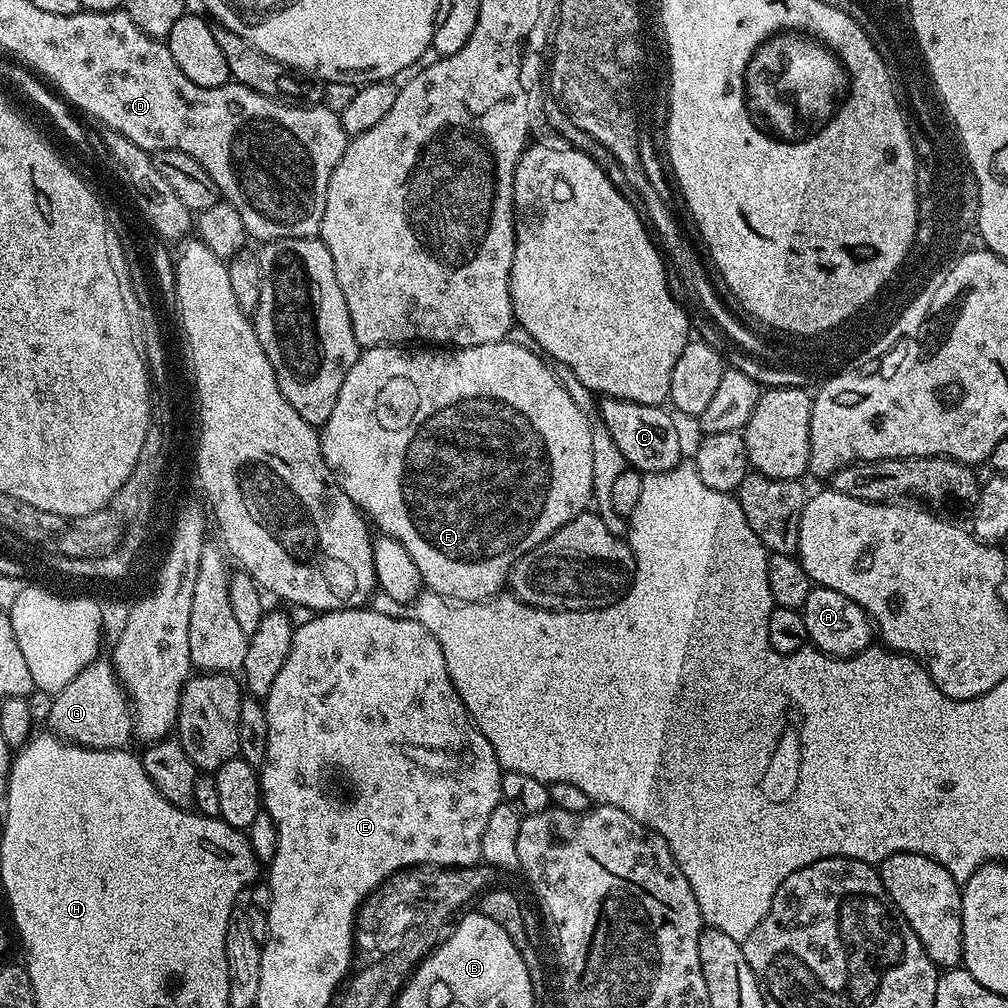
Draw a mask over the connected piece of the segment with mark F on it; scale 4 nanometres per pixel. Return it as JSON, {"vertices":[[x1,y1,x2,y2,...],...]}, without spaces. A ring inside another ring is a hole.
{"vertices":[[505,338,493,344,451,350,433,350,428,346,413,348,416,348,413,352,408,346,366,348,361,351,354,366,350,366,350,374,346,374,346,382,342,382,342,390,338,390,338,402,334,410,330,410,330,418,319,429,322,458,338,486,346,490,348,497,365,517,375,527,377,524,383,535,406,546,406,554,414,558,414,566,418,566,418,574,427,591,437,592,452,602,490,600,507,585,508,573,518,558,522,558,522,554,546,542,546,538,553,536,559,528,566,526,566,522,580,516,589,507,593,499,593,457,590,451,593,425,588,424,589,413,580,408,570,394,566,394,555,371,544,365,545,357,531,347,515,344,513,340]]}

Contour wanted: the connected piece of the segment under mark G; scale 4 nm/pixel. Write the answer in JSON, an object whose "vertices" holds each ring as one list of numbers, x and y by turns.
{"vertices":[[97,658,51,697,46,719,53,733,69,744,80,744,94,750,127,749,134,736,132,706,128,693,116,677,116,670,107,659]]}

